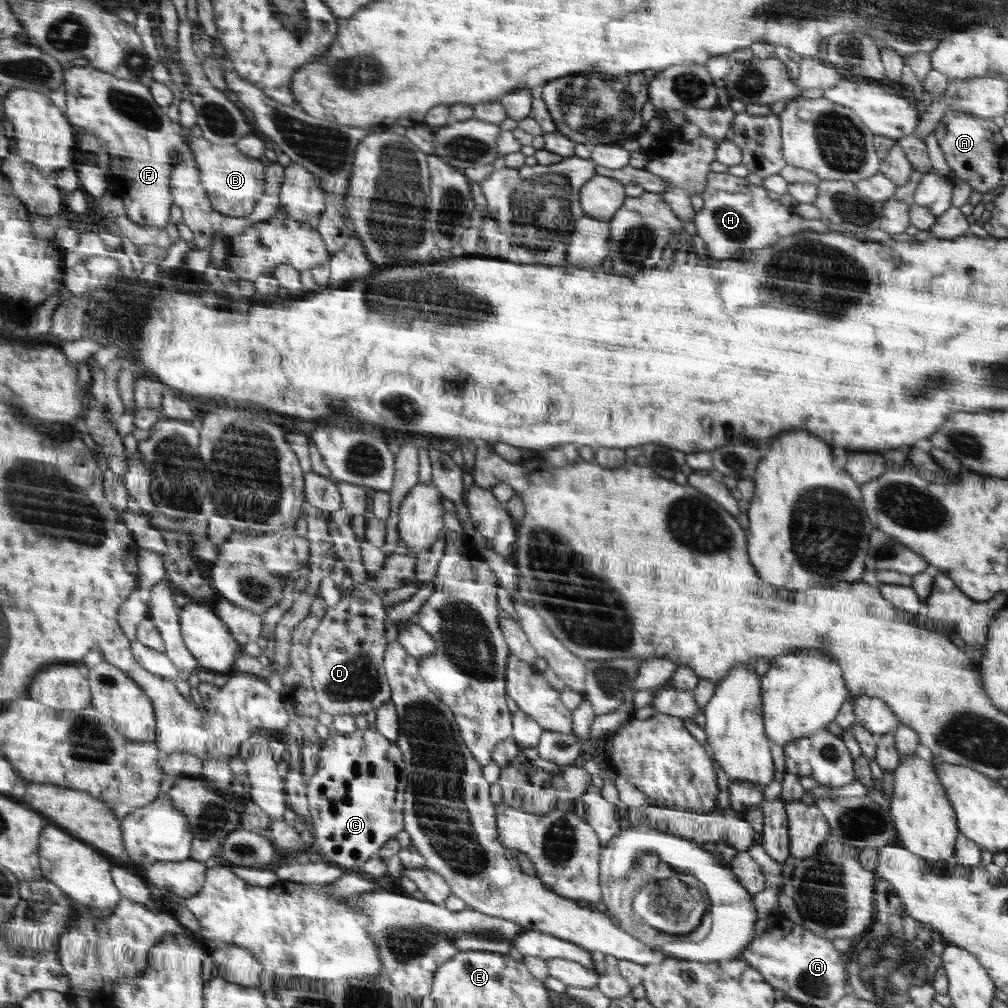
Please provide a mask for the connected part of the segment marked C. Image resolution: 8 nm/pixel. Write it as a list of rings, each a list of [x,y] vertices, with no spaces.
[[[357,728],[354,732],[348,734],[334,732],[331,738],[322,741],[322,747],[316,757],[317,762],[320,760],[317,765],[318,770],[314,771],[312,778],[308,779],[308,786],[306,786],[309,816],[311,817],[309,827],[312,829],[315,843],[320,847],[323,861],[327,864],[334,864],[348,870],[350,868],[362,868],[370,857],[378,856],[382,846],[393,840],[402,830],[402,802],[404,802],[404,788],[406,788],[406,764],[404,764],[401,750],[393,739],[386,738],[378,729],[361,730]]]

